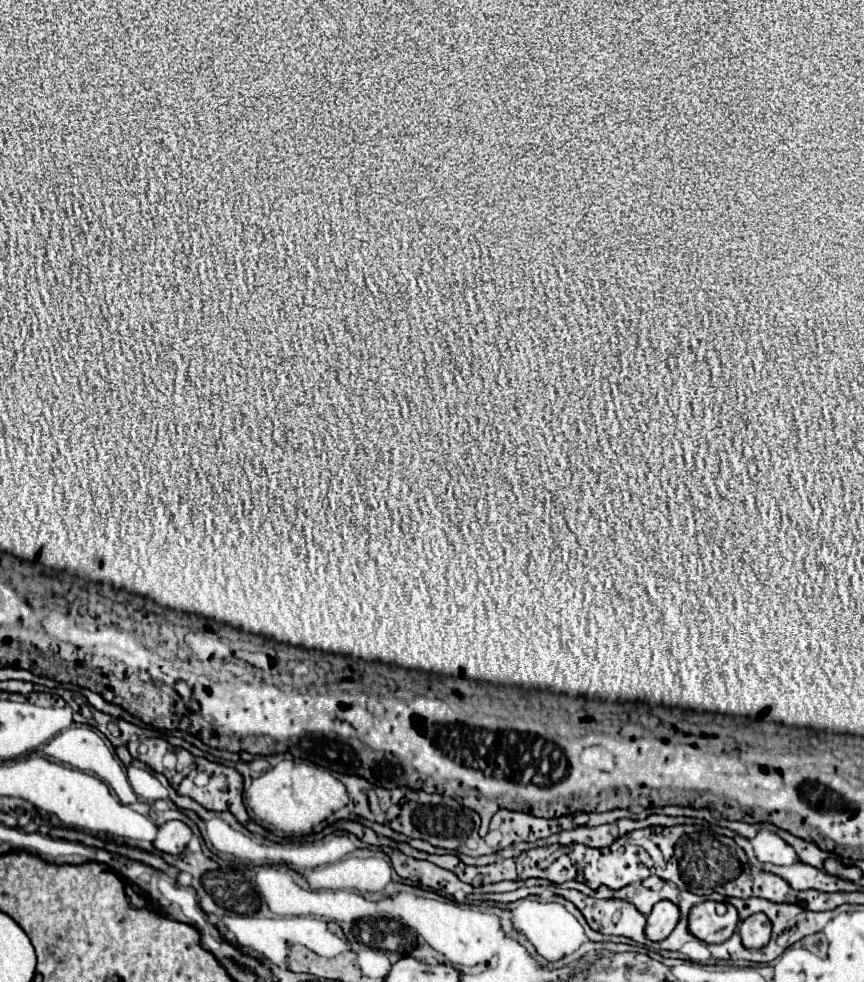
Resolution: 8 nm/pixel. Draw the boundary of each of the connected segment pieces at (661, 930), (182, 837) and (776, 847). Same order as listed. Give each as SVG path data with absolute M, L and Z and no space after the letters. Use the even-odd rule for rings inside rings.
M661 900L661 902L657 902L653 906L651 914L647 916L647 932L645 932L645 936L651 942L661 942L673 932L677 920L679 920L679 908L669 900Z
M173 820L173 822L159 826L159 832L157 832L157 838L153 840L153 846L165 854L179 854L187 846L191 836L193 836L193 832L189 830L189 826L185 826L179 820Z
M761 830L753 840L751 840L753 848L755 848L755 856L759 858L759 862L771 862L775 866L783 866L783 864L793 864L797 862L797 854L795 850L785 844L777 834Z

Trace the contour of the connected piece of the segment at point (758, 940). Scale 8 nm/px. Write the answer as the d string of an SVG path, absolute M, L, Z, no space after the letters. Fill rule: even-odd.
M753 914L745 918L739 926L743 946L749 950L763 948L771 938L771 922L765 914Z

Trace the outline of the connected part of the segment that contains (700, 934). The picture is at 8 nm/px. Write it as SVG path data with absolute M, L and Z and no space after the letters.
M713 900L701 902L689 912L689 932L709 944L719 944L731 938L737 922L737 910L731 904L727 904L727 912L721 916L715 912Z

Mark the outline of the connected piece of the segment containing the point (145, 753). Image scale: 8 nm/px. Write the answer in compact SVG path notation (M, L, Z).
M147 738L143 742L129 742L127 748L135 760L141 760L151 770L161 772L161 760L171 746L163 738Z

